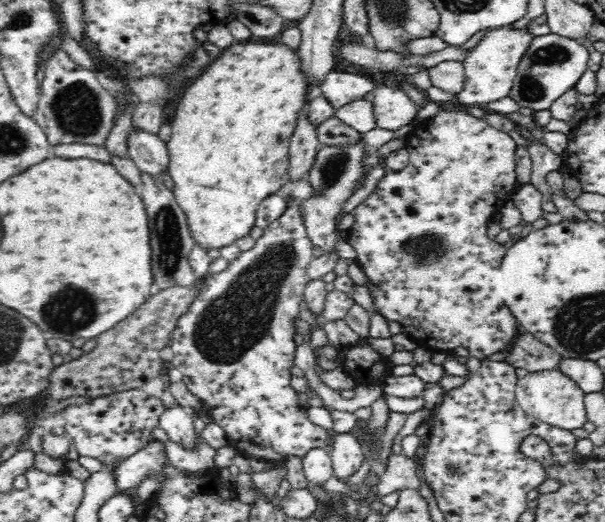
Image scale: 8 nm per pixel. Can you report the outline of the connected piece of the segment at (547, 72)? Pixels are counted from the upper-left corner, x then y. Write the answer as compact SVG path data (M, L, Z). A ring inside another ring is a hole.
M553 33L536 36L518 64L509 96L520 107L540 111L550 108L552 102L575 86L589 67L589 52L580 40L569 40Z

